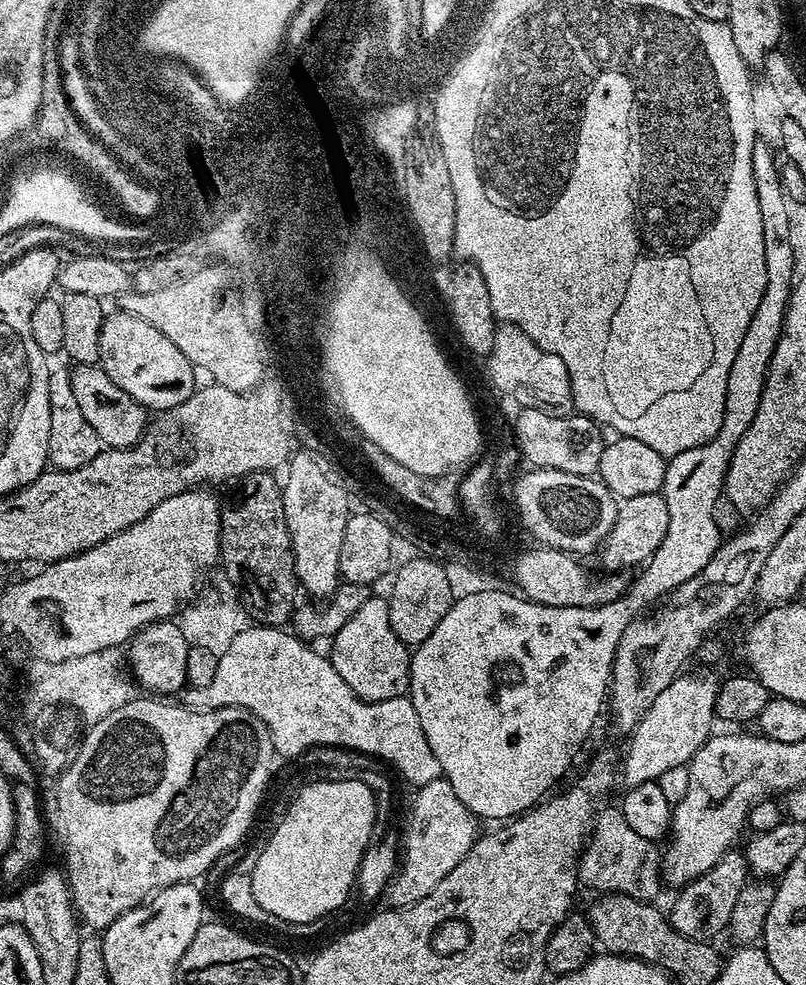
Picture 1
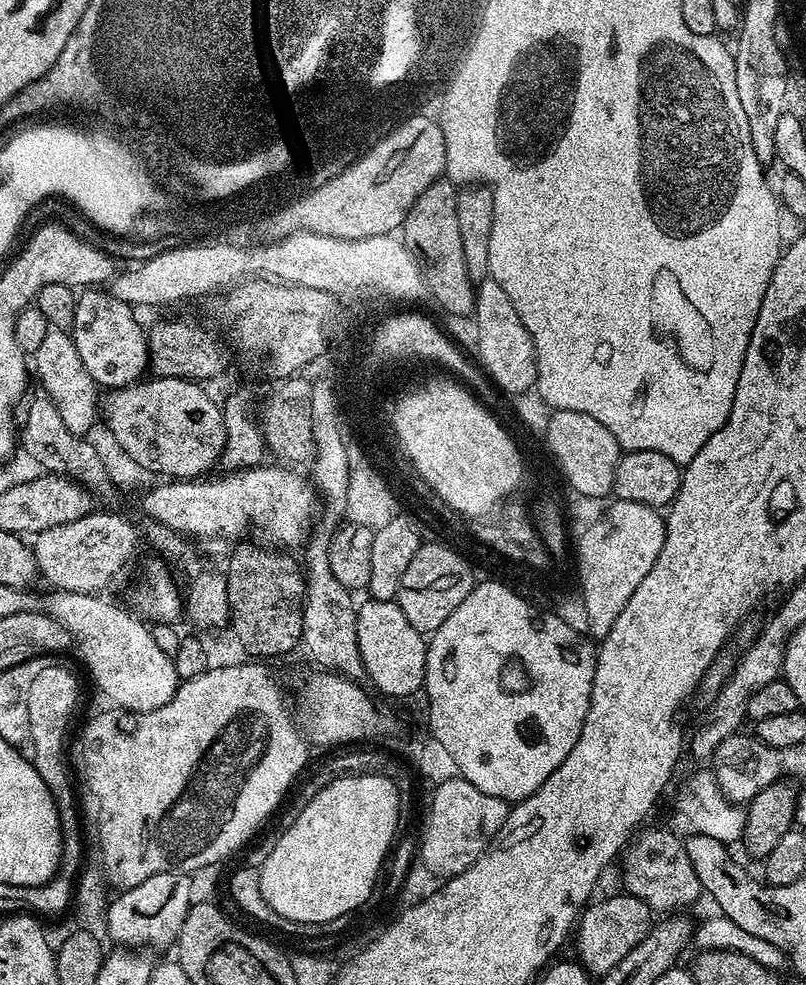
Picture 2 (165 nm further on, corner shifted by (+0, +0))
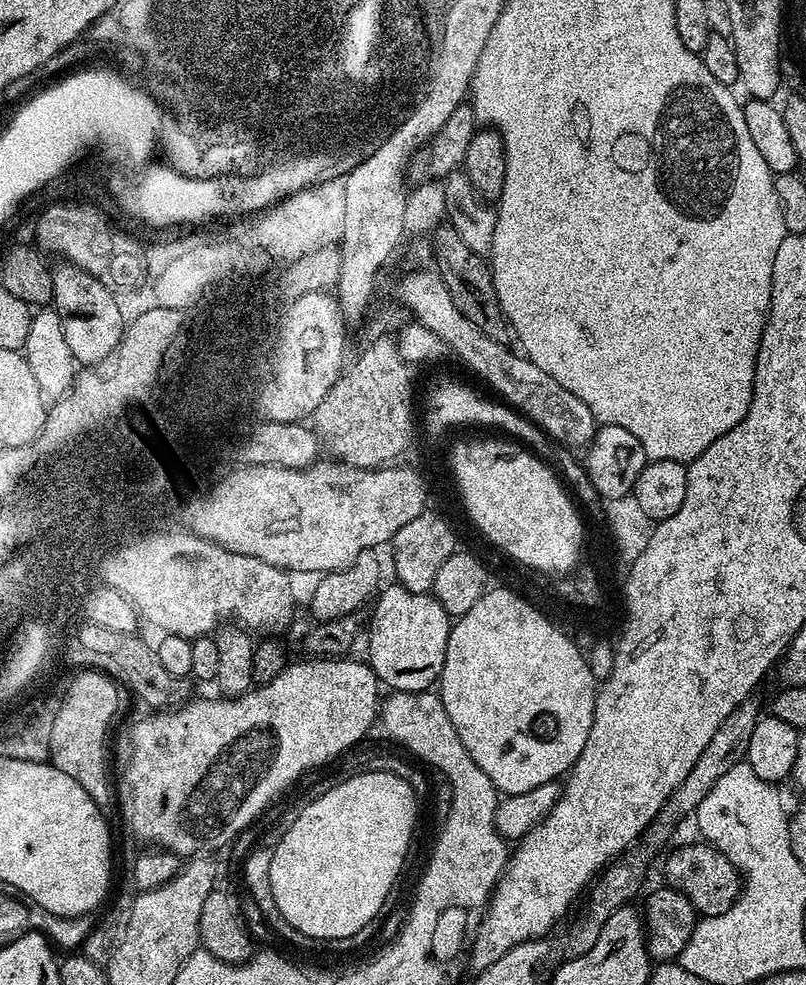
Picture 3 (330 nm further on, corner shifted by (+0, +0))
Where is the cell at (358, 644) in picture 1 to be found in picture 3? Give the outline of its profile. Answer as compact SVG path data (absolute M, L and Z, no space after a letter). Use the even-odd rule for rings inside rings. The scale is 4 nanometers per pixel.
M392 582L389 588L381 587L371 608L372 625L368 628L368 657L366 660L376 679L380 681L381 685L397 692L429 691L439 681L446 658L446 642L452 629L447 610L436 601L435 595L411 593L399 582Z

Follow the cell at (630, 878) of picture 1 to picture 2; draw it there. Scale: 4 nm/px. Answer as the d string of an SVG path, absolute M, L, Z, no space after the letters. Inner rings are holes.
M652 828L649 832L643 832L627 845L623 853L623 891L646 902L656 914L676 914L681 910L688 910L684 908L690 907L702 896L702 889L698 874L694 872L694 865L690 862L690 854L686 854L684 840L664 828Z

